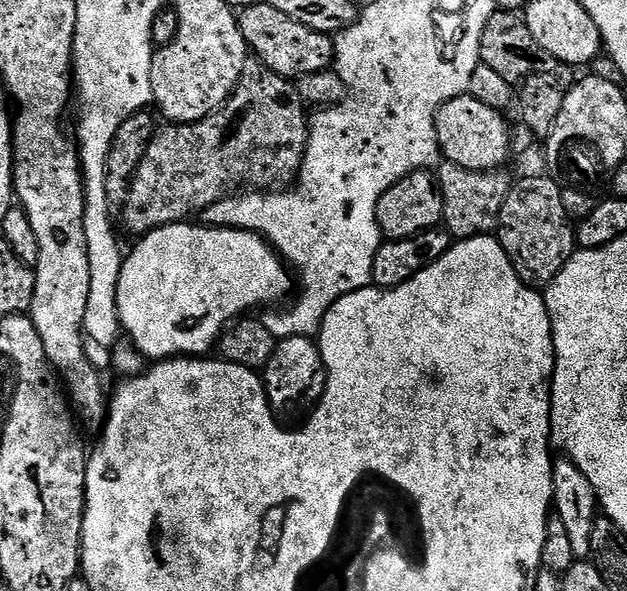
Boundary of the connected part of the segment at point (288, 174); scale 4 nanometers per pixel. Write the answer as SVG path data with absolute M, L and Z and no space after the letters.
M249 58L236 90L219 111L197 123L178 123L165 126L165 131L157 130L132 179L128 199L122 204L125 225L136 237L143 237L159 227L191 220L241 189L267 193L293 186L308 147L309 122L309 112L296 91L295 82L274 73L259 59Z

